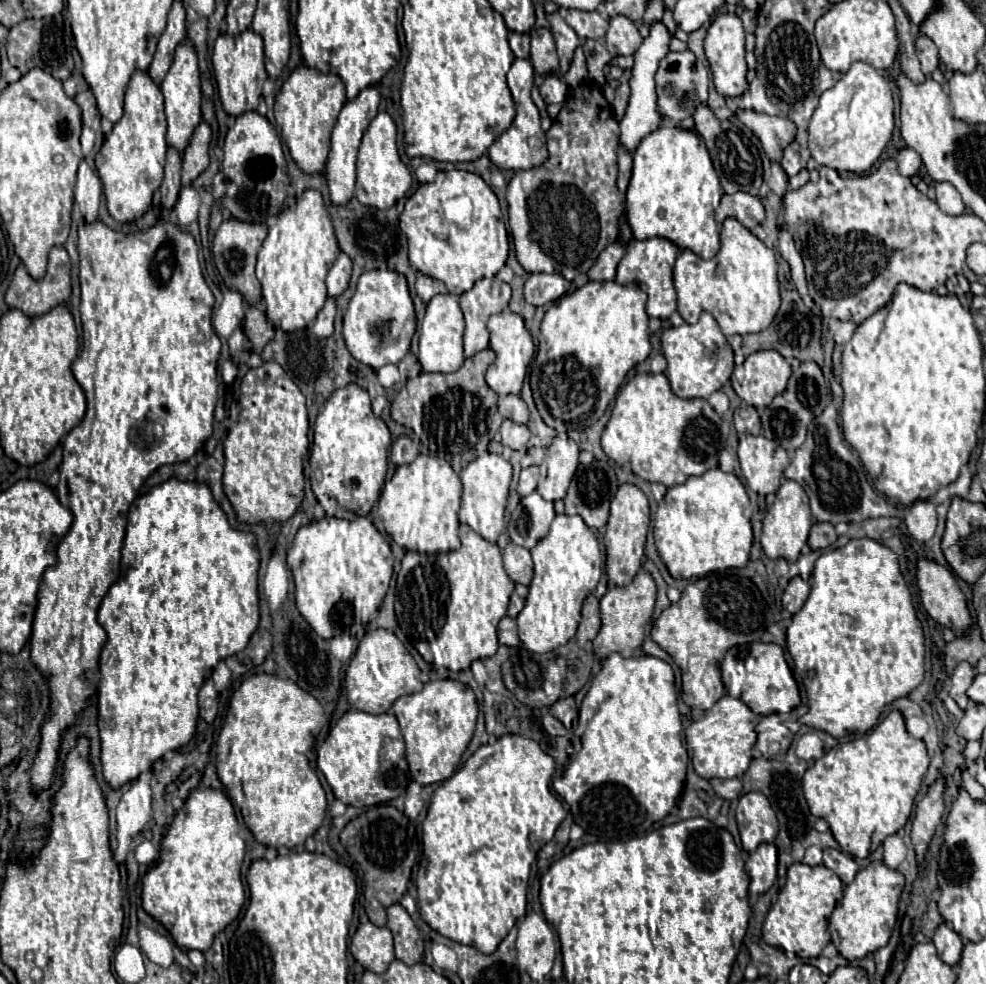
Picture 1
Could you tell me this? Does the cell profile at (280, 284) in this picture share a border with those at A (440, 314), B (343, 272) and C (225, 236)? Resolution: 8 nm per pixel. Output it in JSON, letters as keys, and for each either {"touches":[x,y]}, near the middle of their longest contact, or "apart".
{"A":"apart","B":{"touches":[326,275]},"C":{"touches":[256,261]}}

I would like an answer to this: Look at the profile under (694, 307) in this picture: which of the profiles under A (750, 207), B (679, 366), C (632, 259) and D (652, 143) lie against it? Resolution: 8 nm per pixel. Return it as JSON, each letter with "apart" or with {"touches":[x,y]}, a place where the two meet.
{"A":{"touches":[737,221]},"B":{"touches":[715,321]},"C":{"touches":[673,282]},"D":{"touches":[702,257]}}

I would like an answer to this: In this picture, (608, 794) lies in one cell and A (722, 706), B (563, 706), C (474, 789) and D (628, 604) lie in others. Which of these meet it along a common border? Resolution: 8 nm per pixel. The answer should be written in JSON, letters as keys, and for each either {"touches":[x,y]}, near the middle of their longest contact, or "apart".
{"A":{"touches":[685,746]},"B":{"touches":[575,723]},"C":{"touches":[558,796]},"D":{"touches":[620,654]}}

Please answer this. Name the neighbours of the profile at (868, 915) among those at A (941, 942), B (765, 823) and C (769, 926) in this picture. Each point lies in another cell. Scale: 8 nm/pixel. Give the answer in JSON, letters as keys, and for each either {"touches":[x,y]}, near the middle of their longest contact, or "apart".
{"A":"apart","B":"apart","C":{"touches":[831,914]}}

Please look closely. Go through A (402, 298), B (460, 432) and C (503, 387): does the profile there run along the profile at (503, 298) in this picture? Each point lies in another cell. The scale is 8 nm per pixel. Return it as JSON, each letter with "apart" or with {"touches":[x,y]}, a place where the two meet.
{"A":"apart","B":{"touches":[476,353]},"C":{"touches":[487,322]}}

